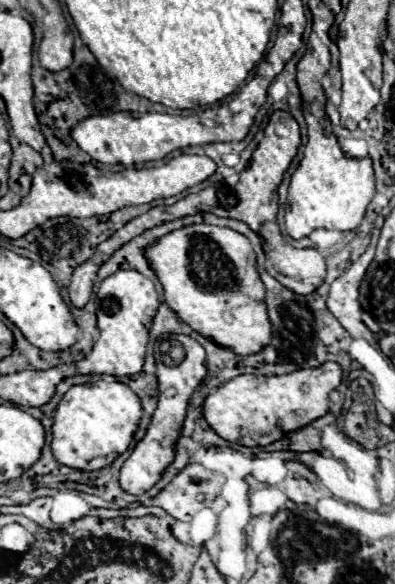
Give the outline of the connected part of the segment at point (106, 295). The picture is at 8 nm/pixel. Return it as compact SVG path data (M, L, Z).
M136 270L116 272L100 284L96 298L98 298L96 314L100 338L96 340L94 350L84 360L74 364L76 374L112 374L112 376L138 374L144 366L150 326L160 306L154 282Z

